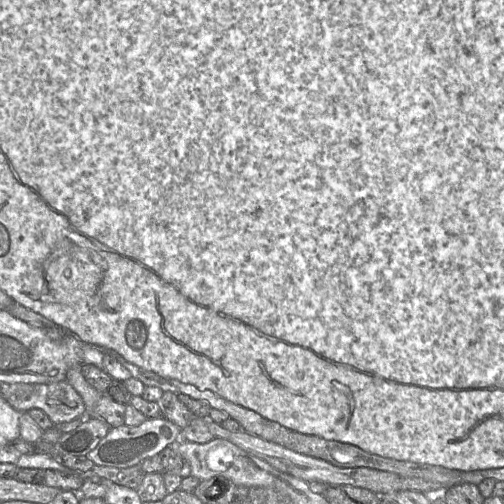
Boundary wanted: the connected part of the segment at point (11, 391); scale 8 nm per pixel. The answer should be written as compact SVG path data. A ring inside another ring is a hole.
M67 382L43 384L3 383L1 395L18 412L43 411L55 426L86 416L79 393Z

